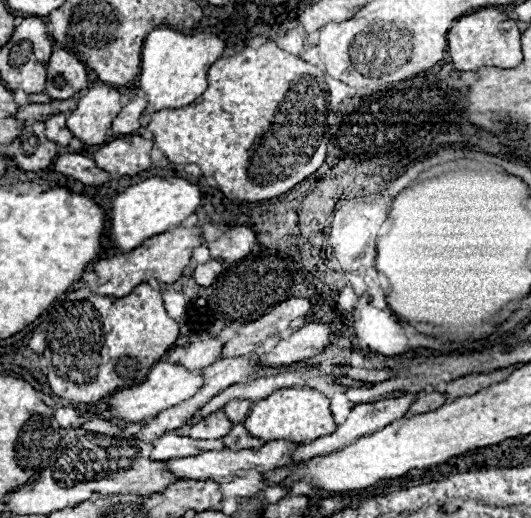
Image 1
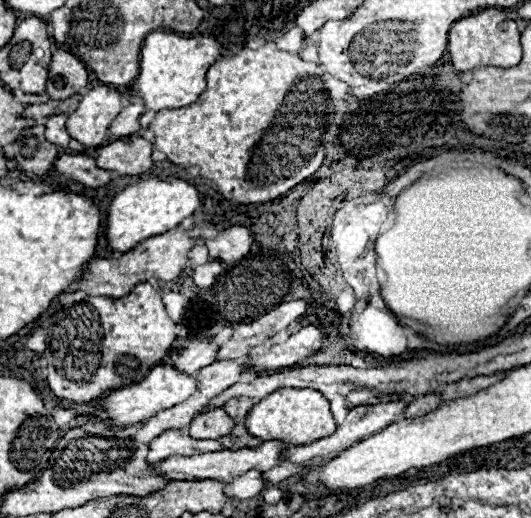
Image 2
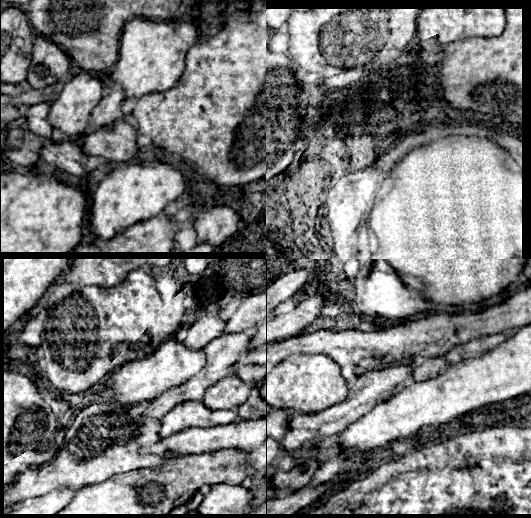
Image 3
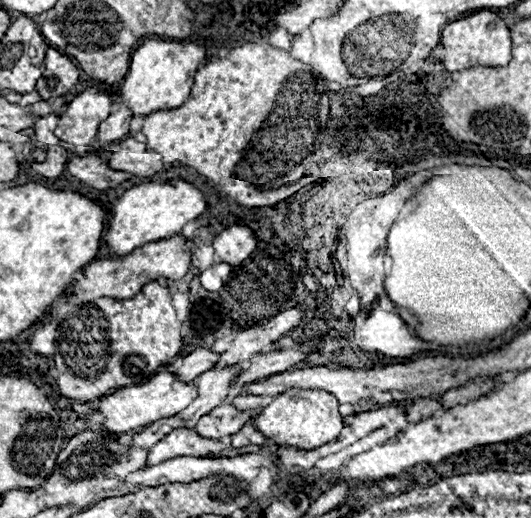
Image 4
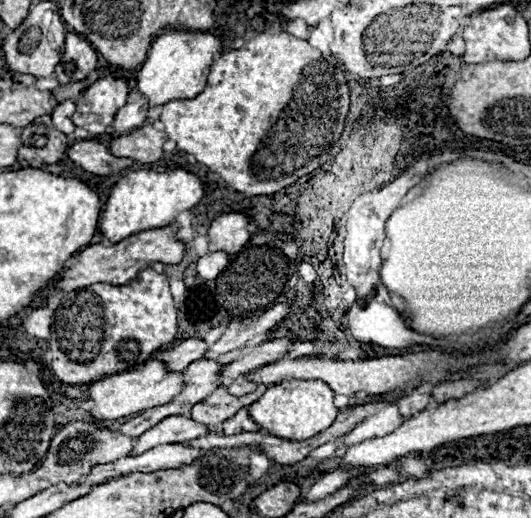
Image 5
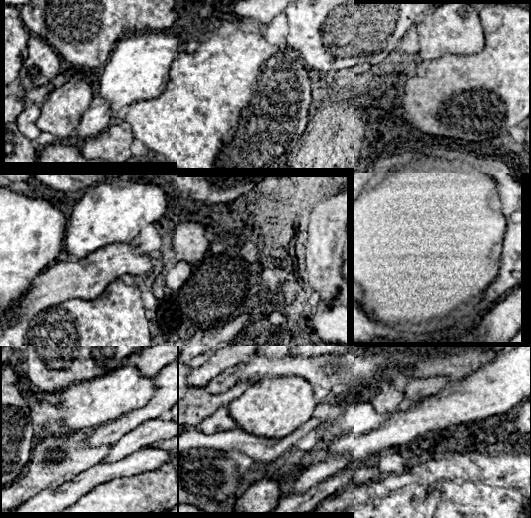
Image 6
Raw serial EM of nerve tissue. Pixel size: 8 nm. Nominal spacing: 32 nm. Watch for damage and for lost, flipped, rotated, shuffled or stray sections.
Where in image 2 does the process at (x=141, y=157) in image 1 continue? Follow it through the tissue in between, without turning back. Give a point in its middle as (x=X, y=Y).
(x=133, y=156)

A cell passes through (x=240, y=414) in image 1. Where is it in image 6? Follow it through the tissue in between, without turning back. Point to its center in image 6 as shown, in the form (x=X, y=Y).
(x=224, y=382)

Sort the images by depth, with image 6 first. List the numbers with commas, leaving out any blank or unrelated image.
6, 5, 4, 3, 2, 1

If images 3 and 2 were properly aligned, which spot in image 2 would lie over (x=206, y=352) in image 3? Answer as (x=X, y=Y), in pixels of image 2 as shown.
(x=193, y=381)

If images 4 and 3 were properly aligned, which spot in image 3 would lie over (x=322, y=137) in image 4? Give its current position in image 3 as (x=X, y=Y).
(x=304, y=128)

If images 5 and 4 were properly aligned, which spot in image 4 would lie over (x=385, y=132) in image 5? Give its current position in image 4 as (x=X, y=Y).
(x=368, y=141)

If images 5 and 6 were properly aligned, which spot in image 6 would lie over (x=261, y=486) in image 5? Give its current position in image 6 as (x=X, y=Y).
(x=245, y=483)

